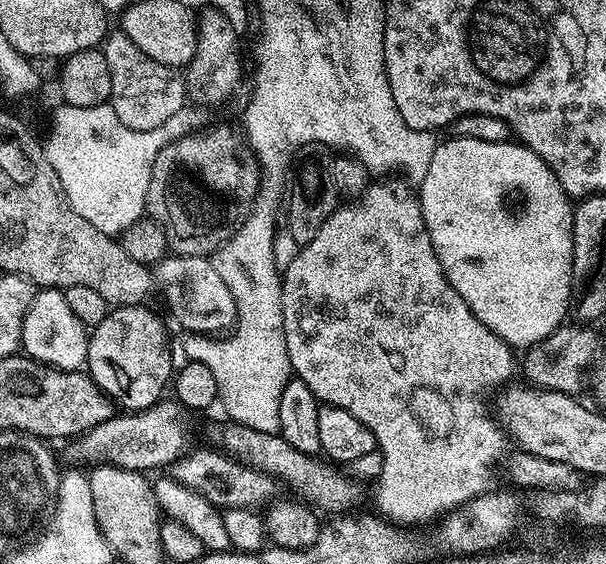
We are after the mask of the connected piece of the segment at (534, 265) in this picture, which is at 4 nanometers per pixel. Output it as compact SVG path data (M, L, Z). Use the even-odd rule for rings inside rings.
M454 136L453 141L442 140L438 144L435 155L431 159L431 167L427 167L427 175L419 183L419 196L421 198L421 210L427 231L431 235L431 243L435 247L435 255L455 291L471 307L473 314L494 333L499 335L510 347L516 347L521 351L528 350L531 345L538 345L547 335L551 335L563 324L571 309L573 296L573 219L575 216L571 198L565 194L559 179L535 155L525 144L514 143L512 140L491 143L480 139L471 139Z

